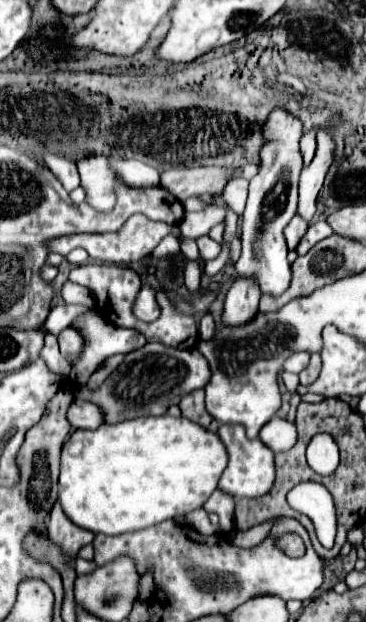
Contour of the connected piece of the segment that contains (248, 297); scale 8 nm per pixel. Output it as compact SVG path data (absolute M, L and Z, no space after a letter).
M239 277L227 293L225 311L221 317L223 325L225 327L249 325L257 317L259 297L261 293L257 293L257 287L253 285L253 281L245 281L243 277Z

